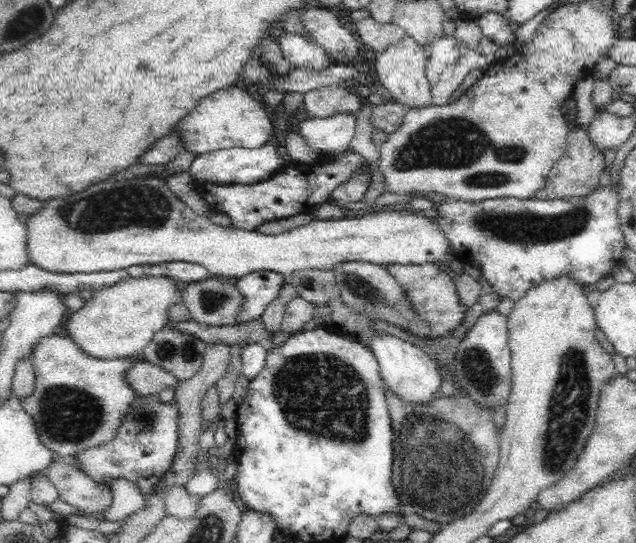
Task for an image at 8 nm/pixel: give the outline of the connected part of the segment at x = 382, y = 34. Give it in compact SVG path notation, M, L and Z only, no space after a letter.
M370 16L357 22L356 30L359 34L360 43L368 46L377 56L388 50L392 43L401 41L407 36L406 31L393 22L380 25Z

